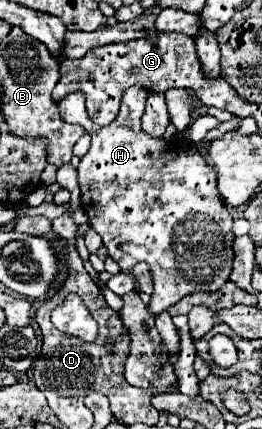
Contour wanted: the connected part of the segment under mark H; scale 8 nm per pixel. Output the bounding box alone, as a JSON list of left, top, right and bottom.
[59,86,235,316]

